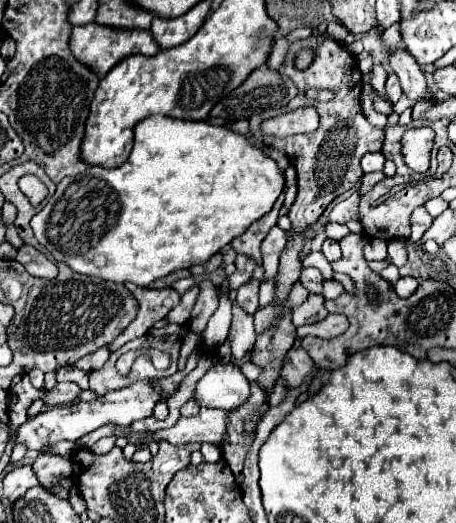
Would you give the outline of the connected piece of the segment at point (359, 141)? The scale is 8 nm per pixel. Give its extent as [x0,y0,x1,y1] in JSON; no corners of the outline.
[253,35,383,301]

